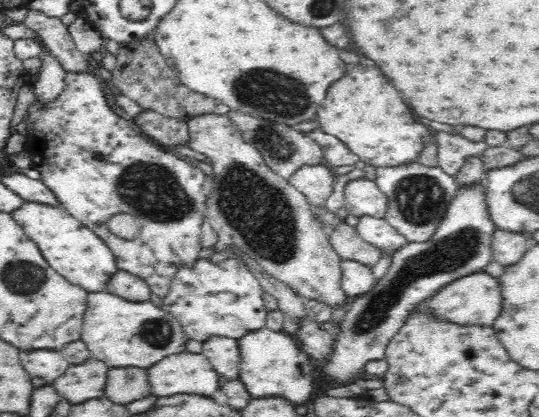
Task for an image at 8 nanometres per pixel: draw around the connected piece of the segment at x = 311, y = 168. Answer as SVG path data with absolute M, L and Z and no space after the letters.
M311 164L298 169L289 181L307 198L309 205L320 211L331 193L334 178L327 165Z

